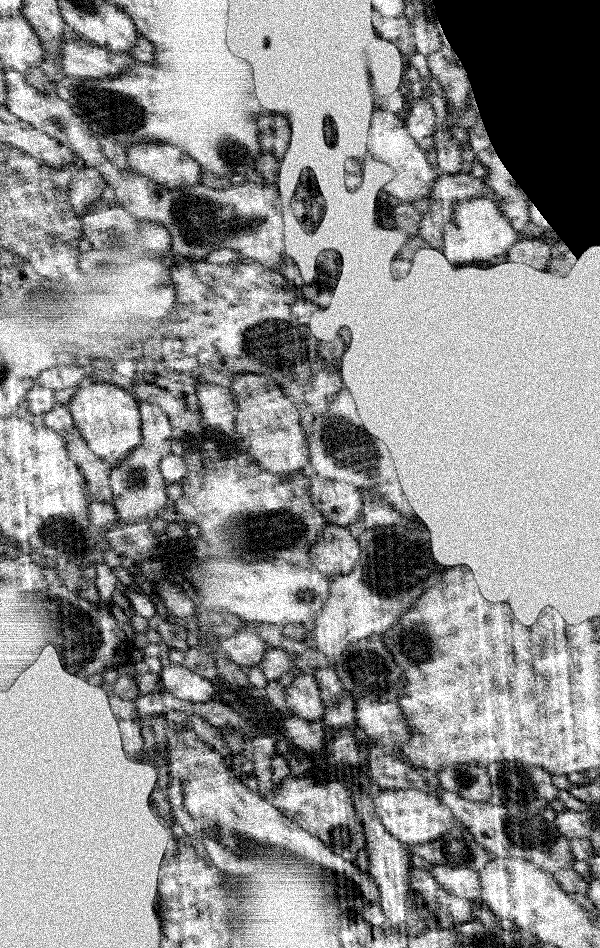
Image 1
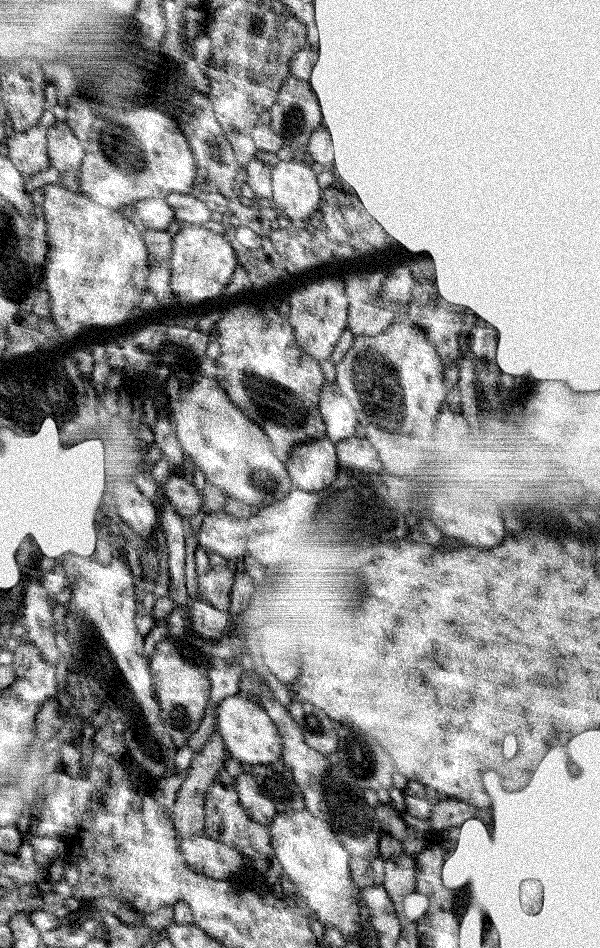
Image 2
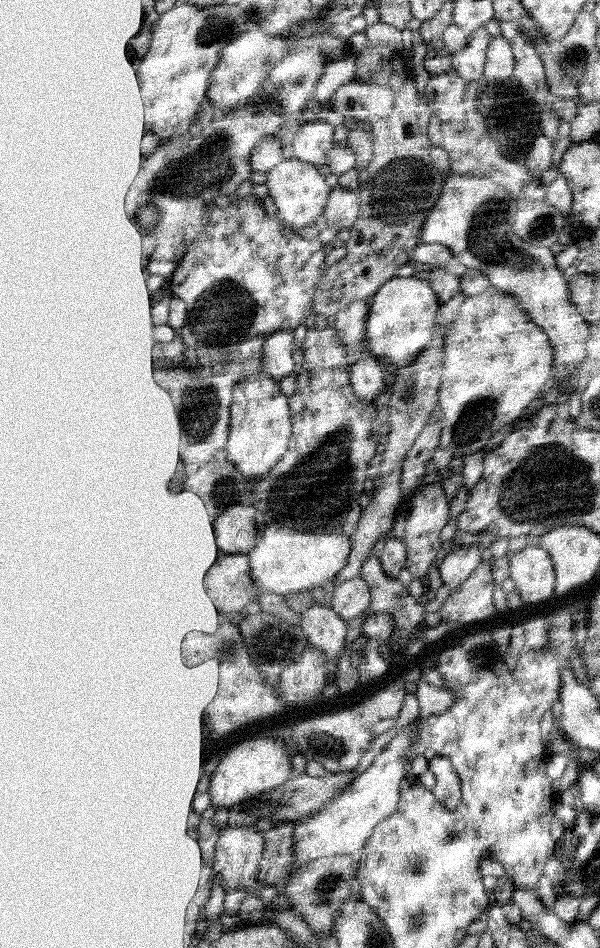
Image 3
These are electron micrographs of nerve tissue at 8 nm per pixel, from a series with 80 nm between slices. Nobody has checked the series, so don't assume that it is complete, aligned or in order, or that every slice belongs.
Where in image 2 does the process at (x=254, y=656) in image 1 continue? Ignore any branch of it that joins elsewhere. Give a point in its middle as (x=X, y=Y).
(x=185, y=497)

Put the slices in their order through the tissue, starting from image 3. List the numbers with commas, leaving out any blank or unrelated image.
3, 1, 2

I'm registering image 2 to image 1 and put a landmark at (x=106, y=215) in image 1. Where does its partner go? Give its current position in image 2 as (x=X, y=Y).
(x=297, y=102)

